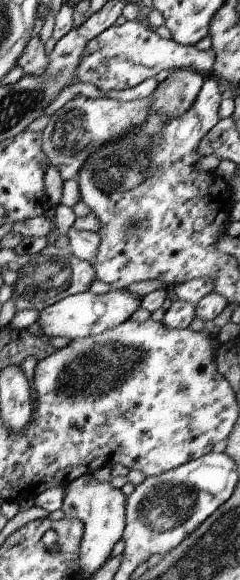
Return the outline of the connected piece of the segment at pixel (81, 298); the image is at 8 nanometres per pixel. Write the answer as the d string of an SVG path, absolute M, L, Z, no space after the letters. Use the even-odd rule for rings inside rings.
M128 288L109 290L103 295L91 291L79 292L68 295L53 305L46 306L40 311L37 323L41 326L43 336L54 338L57 336L68 337L70 340L85 336L94 336L127 322L131 315L141 305L141 296L129 291Z

